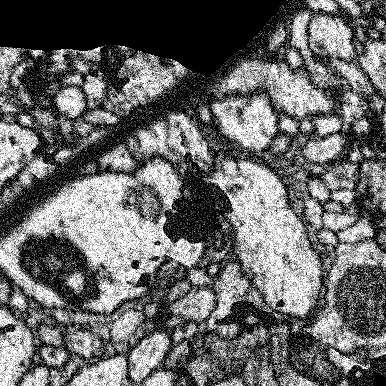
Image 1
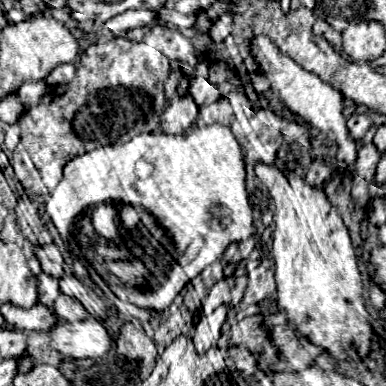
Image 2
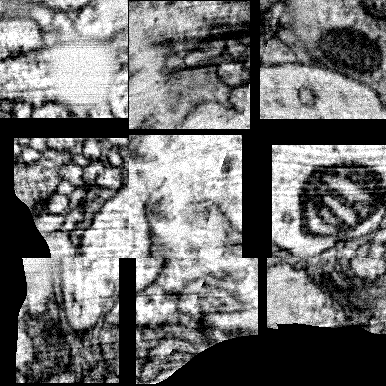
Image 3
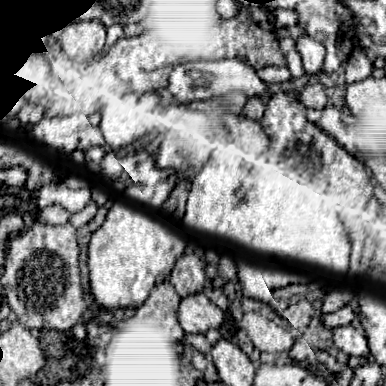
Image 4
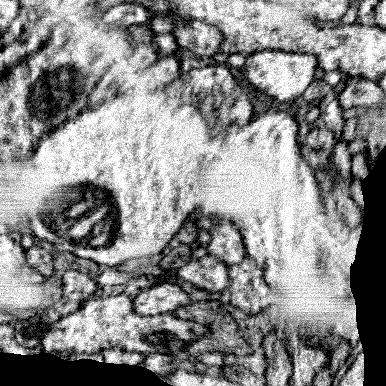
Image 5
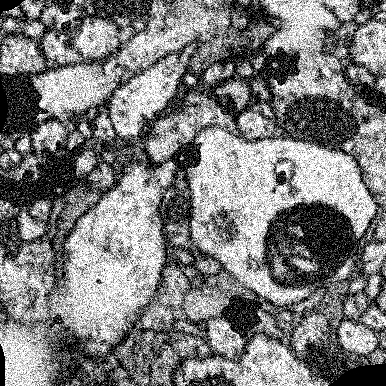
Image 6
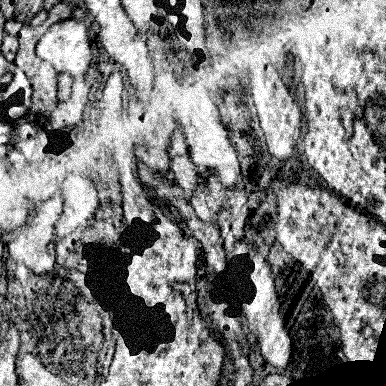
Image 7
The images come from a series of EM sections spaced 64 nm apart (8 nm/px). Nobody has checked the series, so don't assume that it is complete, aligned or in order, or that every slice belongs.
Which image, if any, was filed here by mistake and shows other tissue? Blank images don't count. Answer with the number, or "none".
7

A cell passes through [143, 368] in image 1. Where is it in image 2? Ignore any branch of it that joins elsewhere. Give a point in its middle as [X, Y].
[206, 332]

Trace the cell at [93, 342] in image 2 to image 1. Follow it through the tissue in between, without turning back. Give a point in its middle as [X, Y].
[35, 381]

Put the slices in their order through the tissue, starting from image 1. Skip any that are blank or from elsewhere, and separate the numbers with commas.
1, 4, 5, 3, 6, 2

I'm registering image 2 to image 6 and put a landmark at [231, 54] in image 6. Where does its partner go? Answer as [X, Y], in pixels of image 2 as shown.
[230, 62]

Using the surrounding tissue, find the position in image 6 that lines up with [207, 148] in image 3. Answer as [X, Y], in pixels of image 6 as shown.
[229, 170]

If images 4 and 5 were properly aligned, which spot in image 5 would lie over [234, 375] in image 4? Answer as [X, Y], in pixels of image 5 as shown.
[148, 306]

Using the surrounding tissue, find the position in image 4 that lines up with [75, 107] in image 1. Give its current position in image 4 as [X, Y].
[308, 63]

